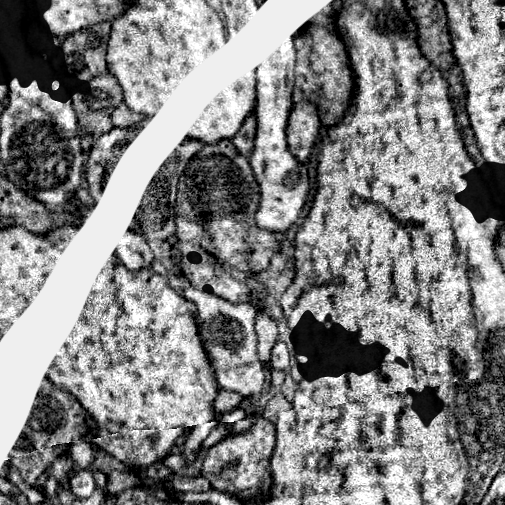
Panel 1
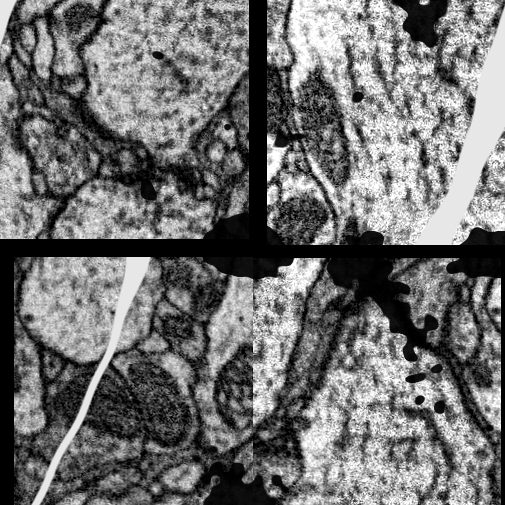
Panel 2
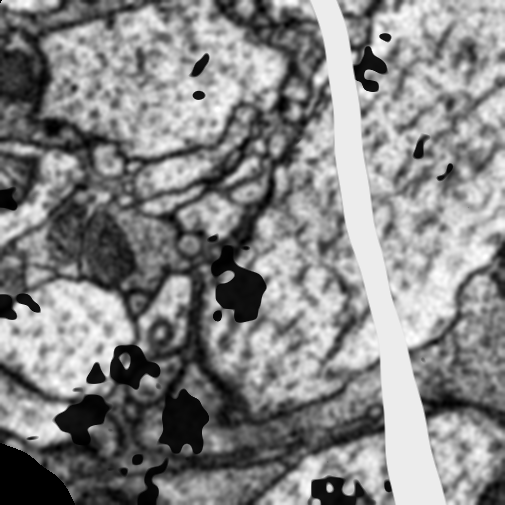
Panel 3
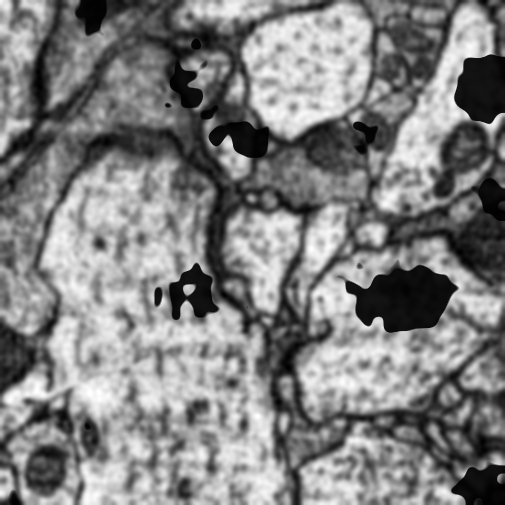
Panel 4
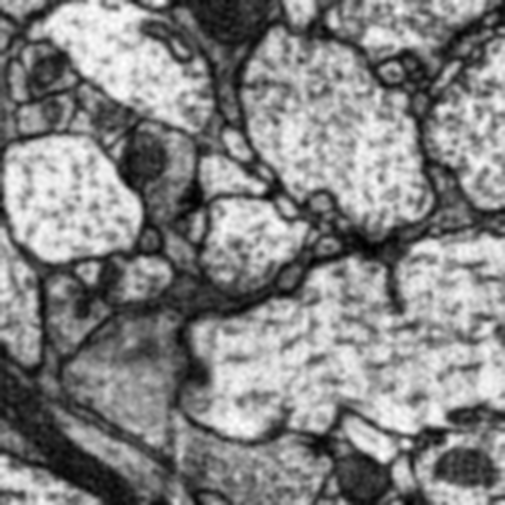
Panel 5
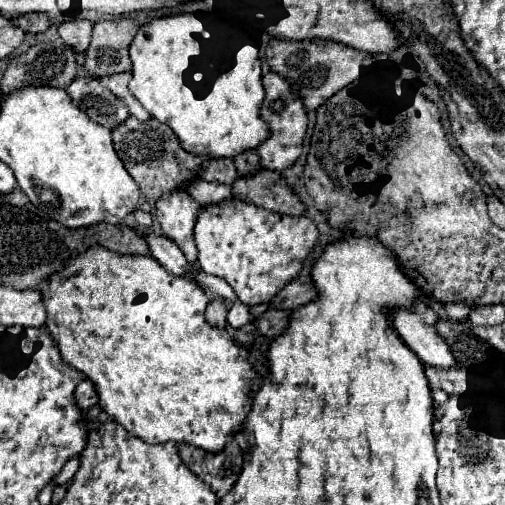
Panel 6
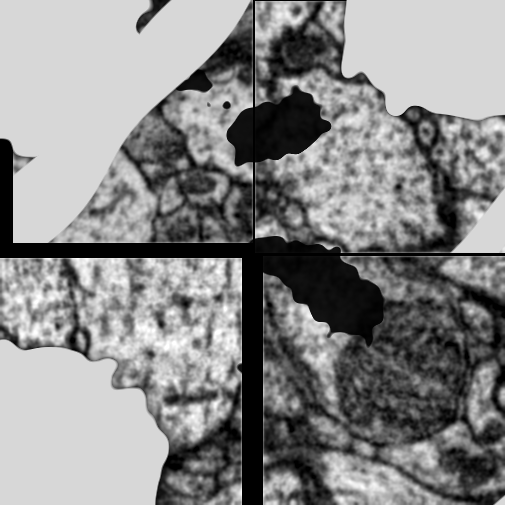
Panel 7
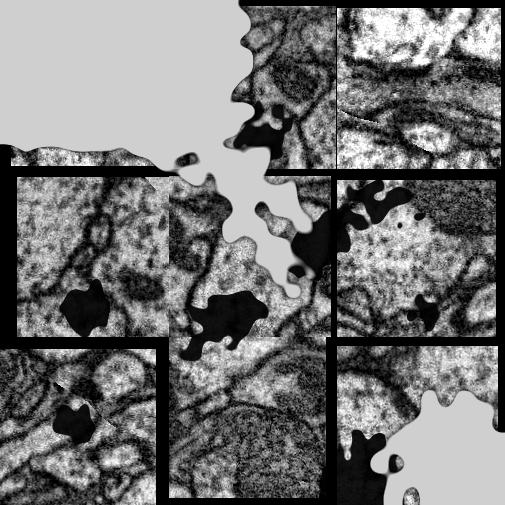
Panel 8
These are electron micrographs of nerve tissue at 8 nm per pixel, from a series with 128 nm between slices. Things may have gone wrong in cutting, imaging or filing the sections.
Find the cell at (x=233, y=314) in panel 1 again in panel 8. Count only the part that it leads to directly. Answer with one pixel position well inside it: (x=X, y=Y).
(x=117, y=376)

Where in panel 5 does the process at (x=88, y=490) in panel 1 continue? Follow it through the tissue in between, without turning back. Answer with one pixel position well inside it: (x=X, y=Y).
(x=392, y=72)

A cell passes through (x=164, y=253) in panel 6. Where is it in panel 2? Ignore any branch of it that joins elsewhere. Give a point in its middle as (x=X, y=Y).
(x=185, y=478)

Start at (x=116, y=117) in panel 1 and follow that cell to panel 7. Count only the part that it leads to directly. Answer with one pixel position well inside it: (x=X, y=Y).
(x=165, y=179)

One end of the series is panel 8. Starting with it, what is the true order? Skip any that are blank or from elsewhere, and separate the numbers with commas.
8, 7, 6, 5, 4, 3, 2, 1

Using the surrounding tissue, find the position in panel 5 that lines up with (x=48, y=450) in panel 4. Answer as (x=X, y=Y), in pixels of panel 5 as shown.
(x=462, y=460)

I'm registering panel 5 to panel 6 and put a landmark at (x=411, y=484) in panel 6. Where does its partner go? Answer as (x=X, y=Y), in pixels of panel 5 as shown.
(x=490, y=403)

